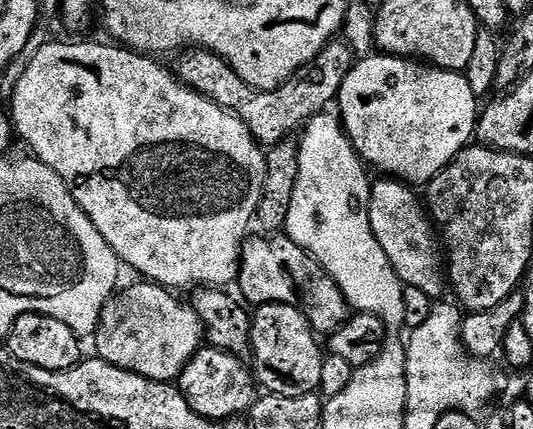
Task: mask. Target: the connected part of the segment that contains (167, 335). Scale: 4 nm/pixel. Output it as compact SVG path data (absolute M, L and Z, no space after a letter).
M137 281L126 291L118 290L102 309L101 319L95 332L97 339L96 358L107 361L124 371L153 379L156 383L172 384L180 376L182 369L191 361L191 357L203 345L203 324L196 311L188 302L180 303L172 290L160 283Z

